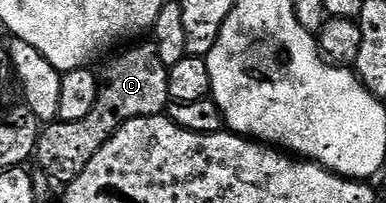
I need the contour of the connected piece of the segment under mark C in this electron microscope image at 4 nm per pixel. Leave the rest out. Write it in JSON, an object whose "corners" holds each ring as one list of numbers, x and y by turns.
{"corners":[[134,44,126,48,131,50,123,49,118,52,123,54,115,53,109,59,111,62,103,70,97,71,96,104,92,104,92,112,88,112,84,120,75,122,55,120,39,129,38,140,34,143,33,157,36,162,38,158,37,169,55,183,74,182,76,176,80,176,80,172,88,168,92,156,96,156,96,152,100,152,102,145,128,120,167,113,171,103,168,86,169,69,164,64,164,60,160,60,160,52,156,52,154,45,138,45,142,44]]}

